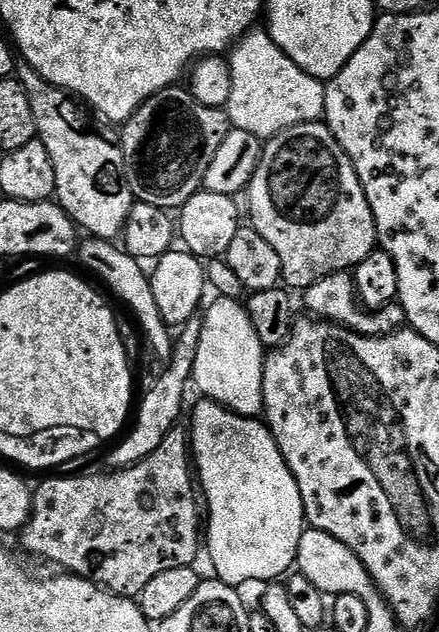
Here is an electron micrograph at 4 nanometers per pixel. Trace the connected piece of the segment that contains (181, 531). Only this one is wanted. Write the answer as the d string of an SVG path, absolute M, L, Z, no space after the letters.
M179 424L172 428L172 432L168 432L168 436L164 436L164 440L160 443L160 448L156 448L156 452L152 452L152 456L148 456L144 460L140 460L134 466L126 466L122 470L111 469L110 474L82 474L79 478L50 478L54 476L46 476L42 483L37 487L36 485L32 490L32 501L30 503L30 519L27 520L25 526L20 531L20 537L22 537L22 546L30 554L35 554L38 558L43 558L46 562L55 562L55 567L61 568L63 571L75 574L81 578L86 578L90 582L94 582L97 586L101 586L102 589L110 591L111 594L119 594L121 598L137 599L140 592L144 592L144 587L151 582L152 576L160 576L160 572L169 572L172 568L184 568L185 566L194 566L197 563L198 550L200 554L200 518L198 522L198 510L200 514L200 506L194 503L194 494L196 498L196 482L192 477L192 454L188 449L188 430L185 425Z

